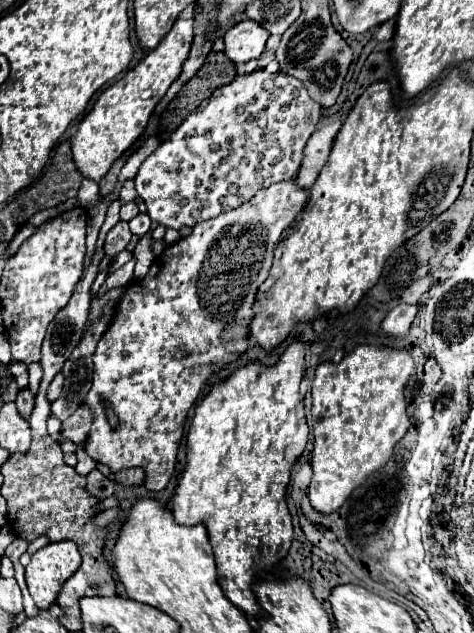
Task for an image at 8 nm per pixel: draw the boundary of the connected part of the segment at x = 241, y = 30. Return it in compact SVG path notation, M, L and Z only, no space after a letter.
M245 19L233 25L225 35L225 55L233 63L247 63L251 59L259 59L265 49L269 33L251 19Z

